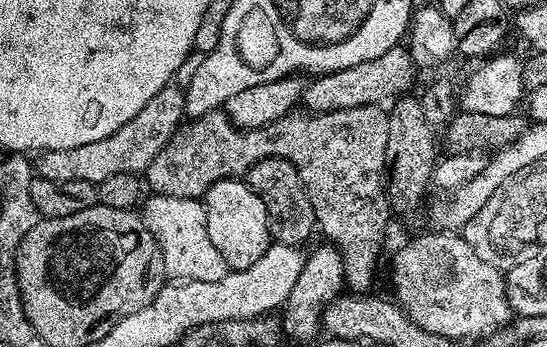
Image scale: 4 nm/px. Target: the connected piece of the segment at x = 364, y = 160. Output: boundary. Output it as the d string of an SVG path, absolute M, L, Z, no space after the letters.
M373 104L370 106L358 106L356 108L342 108L341 110L327 110L321 114L315 112L293 112L282 116L278 120L274 120L270 124L266 124L262 128L254 128L253 130L241 130L239 126L235 126L223 109L211 110L206 112L201 118L194 118L185 121L180 129L173 134L171 140L164 145L162 150L158 152L158 156L154 156L154 160L150 160L146 177L153 187L153 191L161 194L173 194L179 198L199 198L203 199L204 193L218 180L223 178L240 178L247 175L250 167L258 160L263 158L285 158L290 164L294 164L294 168L298 172L298 176L302 180L302 184L306 188L306 196L310 200L310 204L314 208L314 216L316 217L317 227L322 231L324 229L325 239L330 240L331 245L335 246L342 256L342 264L344 265L344 285L353 295L367 295L373 288L372 281L376 278L376 261L380 258L380 245L384 242L384 229L388 226L388 218L390 219L390 207L384 192L384 178L381 169L381 158L386 157L386 136L388 135L388 110L383 105Z

